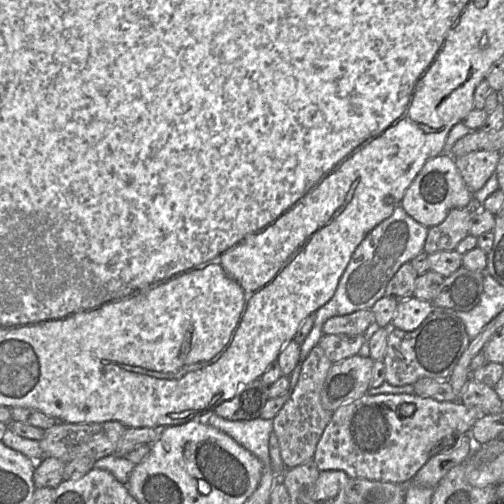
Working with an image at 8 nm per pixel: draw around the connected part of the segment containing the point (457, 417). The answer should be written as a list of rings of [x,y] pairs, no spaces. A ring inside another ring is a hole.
[[[366,393],[333,413],[316,446],[313,461],[320,471],[342,470],[350,478],[408,484],[432,457],[456,449],[476,421],[485,415],[480,408],[469,408],[460,401],[440,402],[416,394]]]

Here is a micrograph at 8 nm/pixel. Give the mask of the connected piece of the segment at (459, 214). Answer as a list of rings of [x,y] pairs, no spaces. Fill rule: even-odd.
[[[472,196],[463,208],[452,209],[445,220],[428,229],[424,251],[430,255],[438,251],[454,251],[470,235],[472,219],[482,211],[483,203]]]

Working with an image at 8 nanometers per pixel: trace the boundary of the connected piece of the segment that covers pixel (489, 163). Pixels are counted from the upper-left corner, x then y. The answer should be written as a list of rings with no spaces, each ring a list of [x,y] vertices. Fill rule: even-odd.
[[[480,150],[453,157],[471,192],[481,189],[495,172],[502,151]]]

